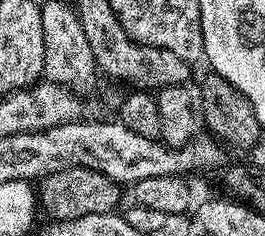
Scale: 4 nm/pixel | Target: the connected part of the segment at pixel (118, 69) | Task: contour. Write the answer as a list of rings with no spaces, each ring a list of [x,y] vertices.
[[[87,21],[86,29],[91,29],[91,42],[86,44],[86,48],[95,56],[96,63],[103,68],[100,70],[124,86],[131,85],[127,87],[132,90],[158,91],[182,81],[192,80],[192,66],[171,51],[161,47],[138,45],[130,38],[125,41],[111,41],[111,21],[107,21],[107,25],[103,25],[103,21]]]

